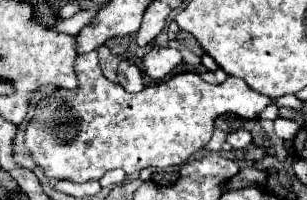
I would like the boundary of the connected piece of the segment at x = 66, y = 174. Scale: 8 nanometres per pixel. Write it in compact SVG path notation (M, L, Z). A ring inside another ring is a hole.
M96 52L76 56L74 70L78 76L78 90L58 88L46 98L46 102L40 100L36 106L36 112L40 114L28 122L24 134L26 152L40 166L42 174L54 180L58 178L58 180L70 180L80 184L88 180L100 180L106 172L118 168L124 170L126 174L133 174L145 168L164 170L168 166L184 164L196 150L208 144L208 140L212 138L214 120L220 114L236 112L242 118L256 118L270 104L268 96L250 90L250 86L246 86L242 78L228 76L222 84L214 86L204 82L196 72L180 72L166 82L160 82L156 86L146 86L142 92L132 94L126 92L120 84L110 82L102 74Z

